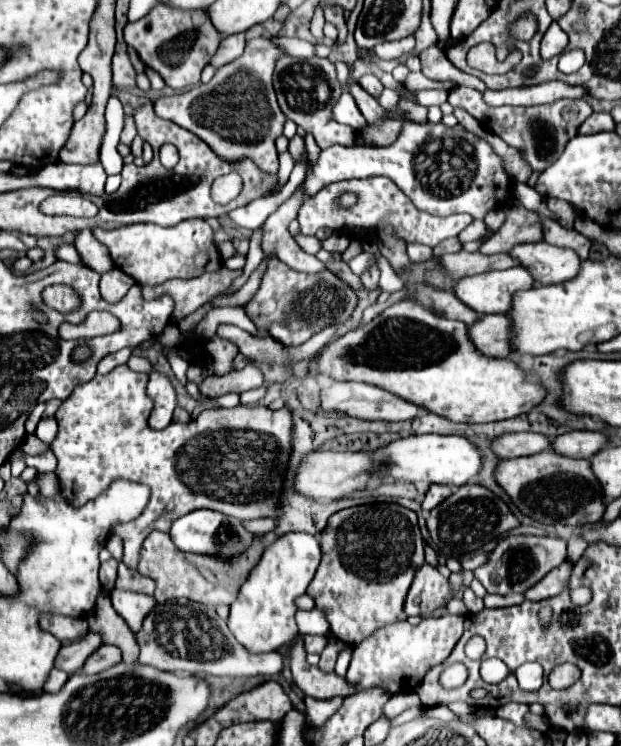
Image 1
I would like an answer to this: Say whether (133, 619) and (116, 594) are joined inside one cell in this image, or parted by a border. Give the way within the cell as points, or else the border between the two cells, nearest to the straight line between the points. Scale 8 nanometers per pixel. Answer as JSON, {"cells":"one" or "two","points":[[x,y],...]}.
{"cells":"one","points":[[125,600]]}

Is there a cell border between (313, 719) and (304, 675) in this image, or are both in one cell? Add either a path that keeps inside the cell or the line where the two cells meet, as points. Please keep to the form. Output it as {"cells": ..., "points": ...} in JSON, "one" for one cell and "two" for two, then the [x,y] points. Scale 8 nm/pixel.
{"cells":"two","points":[[305,697],[310,696],[321,700],[333,699],[336,697],[343,698]]}

